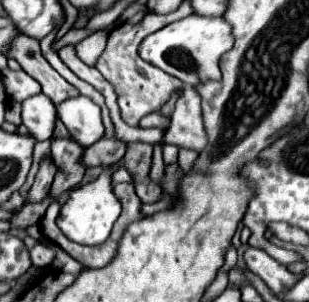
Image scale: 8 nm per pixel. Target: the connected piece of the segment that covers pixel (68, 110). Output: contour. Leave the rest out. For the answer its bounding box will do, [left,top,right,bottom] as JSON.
[56,96,104,148]

